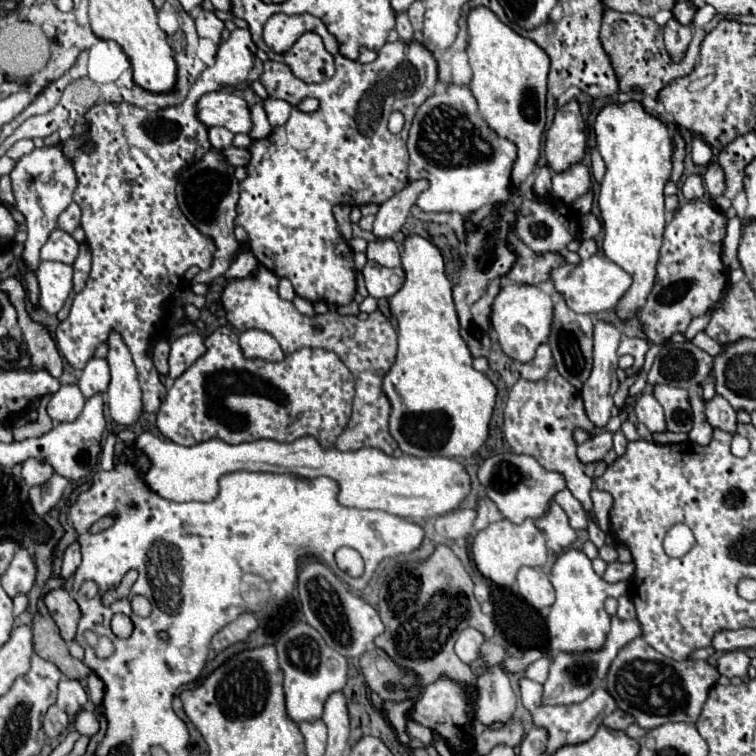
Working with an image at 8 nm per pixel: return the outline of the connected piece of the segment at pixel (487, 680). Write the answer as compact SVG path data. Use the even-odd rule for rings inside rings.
M500 666L488 668L478 676L476 684L478 702L476 702L476 720L484 726L494 722L510 722L516 708L516 694L510 686L508 674Z

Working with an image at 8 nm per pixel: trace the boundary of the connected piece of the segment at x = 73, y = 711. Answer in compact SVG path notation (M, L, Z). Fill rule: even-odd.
M62 678L60 686L58 686L58 706L68 714L68 716L76 716L84 704L88 702L88 694L82 688L82 684L78 680L70 680L70 678Z

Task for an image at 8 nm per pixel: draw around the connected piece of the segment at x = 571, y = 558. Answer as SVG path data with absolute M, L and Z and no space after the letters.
M566 550L558 556L552 566L550 582L556 590L556 602L548 616L550 648L556 652L586 652L602 648L606 634L610 632L610 616L604 610L604 600L608 597L618 599L628 593L629 582L608 584L592 570L592 562L580 550Z

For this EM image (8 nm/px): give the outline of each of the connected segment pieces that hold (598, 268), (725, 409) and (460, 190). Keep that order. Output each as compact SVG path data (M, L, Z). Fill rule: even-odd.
M598 254L590 256L588 260L580 260L578 264L562 264L550 272L550 280L554 284L554 290L562 294L568 308L574 312L588 312L596 314L602 310L612 310L618 300L626 294L626 290L632 284L630 274L626 274L622 268L618 268L608 258L602 258Z
M714 396L710 402L706 402L706 420L710 422L712 428L720 428L724 432L736 434L736 426L738 426L736 412L722 396Z
M450 84L442 94L430 96L416 112L414 122L410 126L408 136L408 152L410 152L410 166L408 166L408 182L426 178L430 182L428 190L418 196L418 208L424 212L458 212L458 214L472 214L482 206L506 202L512 196L510 186L510 172L512 162L516 158L516 146L500 138L494 130L478 114L478 104L472 92L464 86Z

